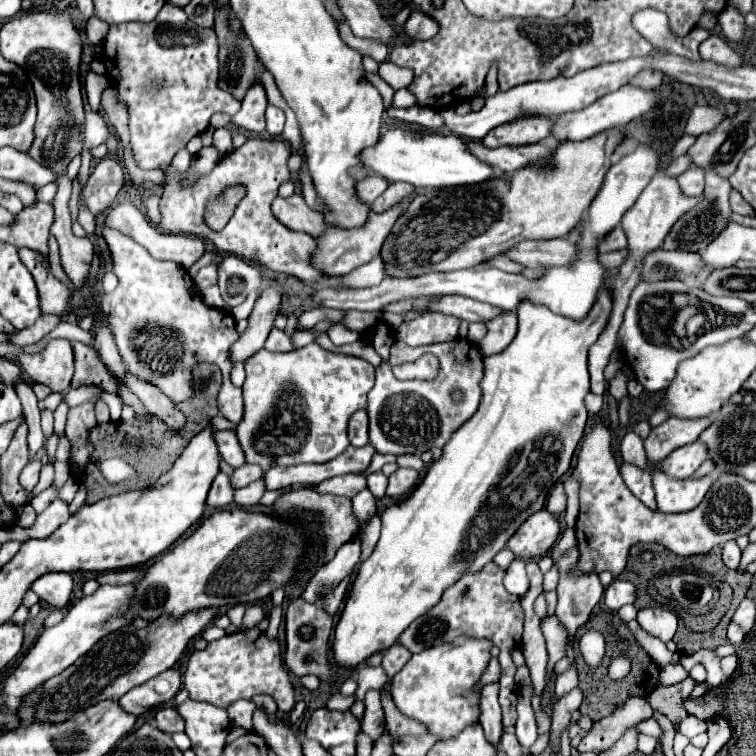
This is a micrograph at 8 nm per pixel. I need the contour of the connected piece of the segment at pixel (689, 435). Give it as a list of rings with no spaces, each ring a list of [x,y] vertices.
[[[711,416],[693,418],[693,420],[685,420],[685,418],[665,420],[661,426],[653,428],[645,440],[647,458],[653,462],[661,462],[675,448],[695,442],[699,438],[699,434],[711,426],[711,422],[713,422]]]

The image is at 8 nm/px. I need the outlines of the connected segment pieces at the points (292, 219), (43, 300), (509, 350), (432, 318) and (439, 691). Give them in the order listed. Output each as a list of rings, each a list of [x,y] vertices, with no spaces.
[[[293,194],[291,198],[275,198],[271,204],[273,216],[287,228],[295,230],[295,232],[305,232],[309,236],[313,236],[315,240],[319,240],[325,232],[325,218],[323,214],[311,210],[301,194]]]
[[[21,248],[19,250],[21,262],[27,266],[27,270],[33,274],[33,280],[37,284],[39,290],[39,304],[41,304],[41,312],[53,312],[53,314],[67,314],[73,310],[73,302],[71,302],[71,290],[61,284],[51,272],[49,272],[49,262],[45,256],[41,256],[39,252]]]
[[[607,286],[599,290],[585,320],[571,320],[529,300],[519,304],[517,336],[503,352],[485,358],[485,376],[481,382],[483,398],[479,410],[453,434],[453,440],[445,444],[443,458],[429,466],[419,488],[415,488],[405,502],[395,504],[381,514],[381,538],[369,560],[359,566],[351,594],[335,628],[335,666],[355,668],[373,652],[393,646],[397,636],[415,618],[437,604],[441,592],[449,584],[455,584],[465,572],[479,572],[489,564],[525,518],[543,508],[553,484],[557,484],[569,470],[573,452],[583,436],[587,424],[583,398],[589,392],[587,352],[603,334],[611,310],[613,296]]]
[[[439,312],[423,314],[399,326],[399,340],[409,346],[437,344],[457,336],[459,336],[459,320],[455,316],[445,316]]]
[[[455,640],[443,648],[429,648],[413,654],[393,684],[393,702],[409,718],[417,718],[427,724],[429,732],[439,734],[443,740],[457,736],[465,726],[477,722],[477,696],[473,686],[485,670],[493,644],[489,640]]]

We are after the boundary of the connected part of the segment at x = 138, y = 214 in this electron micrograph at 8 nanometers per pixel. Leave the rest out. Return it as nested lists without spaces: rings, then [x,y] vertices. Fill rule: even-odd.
[[[123,202],[123,204],[115,204],[111,210],[109,210],[109,216],[107,216],[107,226],[109,228],[115,228],[119,232],[123,232],[125,236],[133,238],[135,242],[139,242],[143,248],[147,248],[153,258],[157,260],[171,260],[175,264],[181,264],[183,268],[189,268],[193,262],[197,262],[203,252],[205,252],[205,244],[201,238],[193,238],[193,236],[187,236],[187,234],[167,234],[167,232],[161,232],[159,228],[151,226],[147,222],[147,218],[143,216],[143,212],[139,208],[135,208],[131,202]]]

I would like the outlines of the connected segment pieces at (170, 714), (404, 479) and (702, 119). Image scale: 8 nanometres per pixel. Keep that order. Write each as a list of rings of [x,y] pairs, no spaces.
[[[163,706],[163,708],[157,712],[155,720],[157,720],[157,728],[159,728],[161,732],[165,732],[165,734],[173,734],[173,732],[183,732],[183,730],[185,730],[183,720],[181,720],[179,712],[177,712],[173,706]]]
[[[399,468],[395,474],[389,476],[389,486],[387,486],[387,498],[397,500],[411,492],[419,482],[419,472],[411,468]]]
[[[695,106],[691,110],[691,116],[689,116],[689,122],[687,122],[685,134],[693,134],[693,136],[705,134],[705,132],[713,130],[715,124],[721,118],[723,118],[723,114],[717,108],[713,108],[713,106]]]

